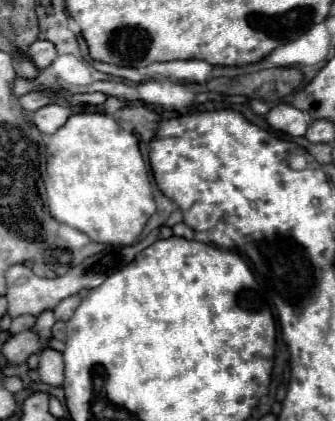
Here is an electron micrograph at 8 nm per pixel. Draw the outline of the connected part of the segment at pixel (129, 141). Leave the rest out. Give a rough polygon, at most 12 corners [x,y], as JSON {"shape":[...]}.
{"shape":[[105,114],[49,136],[51,216],[129,246],[155,212],[137,136]]}

